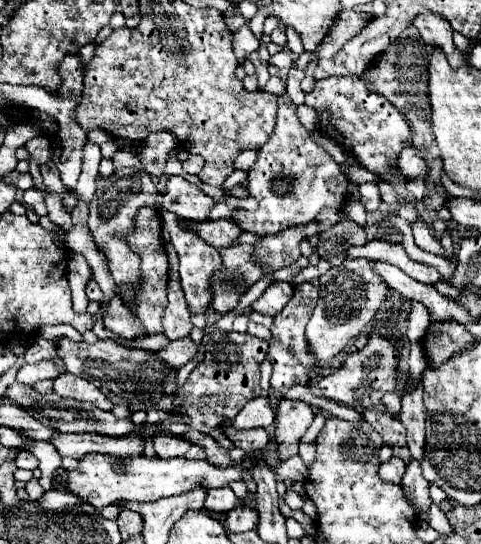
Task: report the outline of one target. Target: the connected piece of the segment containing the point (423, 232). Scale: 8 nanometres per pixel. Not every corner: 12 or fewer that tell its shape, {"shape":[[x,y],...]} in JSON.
{"shape":[[418,219],[412,223],[416,245],[424,251],[444,255],[430,227]]}

